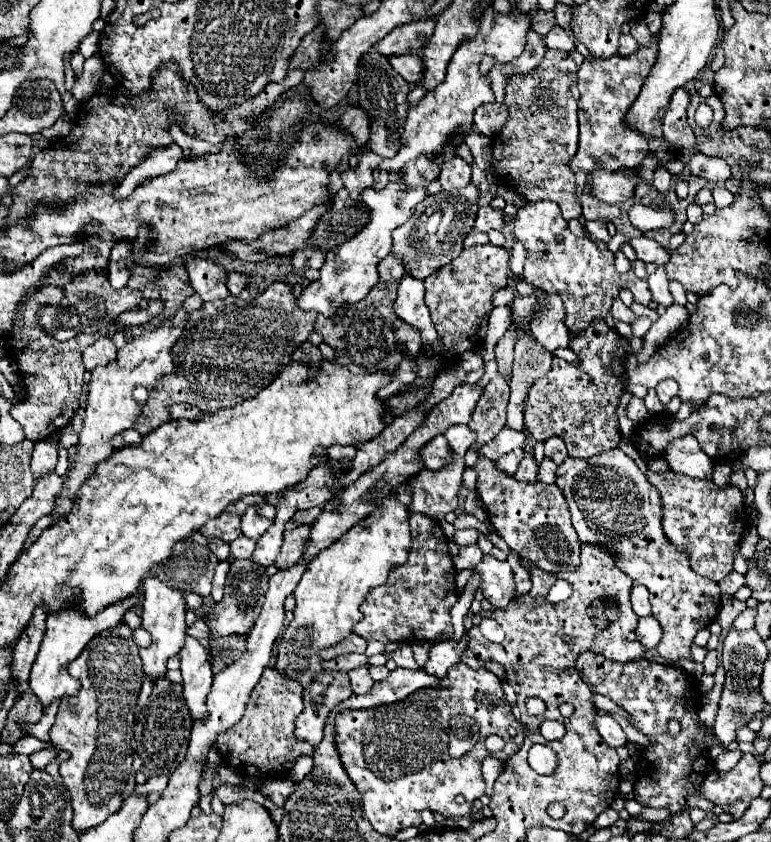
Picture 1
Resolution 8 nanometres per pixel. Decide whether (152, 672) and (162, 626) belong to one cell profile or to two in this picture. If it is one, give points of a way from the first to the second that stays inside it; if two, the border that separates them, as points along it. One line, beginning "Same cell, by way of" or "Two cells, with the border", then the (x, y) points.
Same cell, by way of (156, 669)

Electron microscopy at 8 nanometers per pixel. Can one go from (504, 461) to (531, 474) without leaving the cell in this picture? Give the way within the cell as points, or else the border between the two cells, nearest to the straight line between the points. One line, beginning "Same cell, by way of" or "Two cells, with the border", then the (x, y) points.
Two cells, with the border (514, 475), (515, 472), (517, 472), (518, 465), (521, 463), (521, 460), (523, 459), (524, 449)

